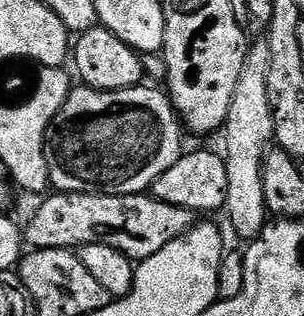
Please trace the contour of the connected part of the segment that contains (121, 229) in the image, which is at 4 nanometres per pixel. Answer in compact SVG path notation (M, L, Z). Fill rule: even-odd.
M52 192L44 200L45 202L33 212L28 226L26 222L23 227L25 243L32 250L49 250L50 248L72 250L86 244L107 244L109 248L118 248L118 252L122 252L127 258L143 260L154 256L154 252L160 251L161 248L166 248L170 240L178 240L178 236L185 234L198 221L196 211L178 208L178 204L166 204L152 197L148 192L142 194Z

